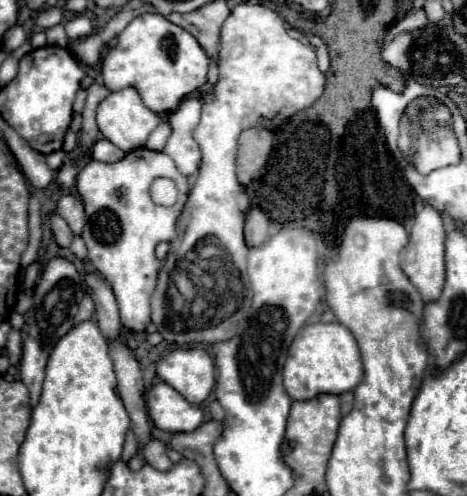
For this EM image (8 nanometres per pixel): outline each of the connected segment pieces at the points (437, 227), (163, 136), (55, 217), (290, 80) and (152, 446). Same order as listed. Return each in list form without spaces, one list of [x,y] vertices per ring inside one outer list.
[[[424,205],[420,213],[416,215],[412,233],[410,233],[410,243],[406,249],[400,253],[400,265],[402,271],[408,275],[408,279],[414,283],[414,287],[420,291],[424,301],[432,301],[440,297],[440,291],[444,287],[444,227],[442,227],[442,217],[440,211],[436,211],[432,205]]]
[[[162,123],[150,137],[148,137],[148,143],[146,143],[146,147],[148,149],[152,149],[152,151],[160,151],[162,147],[164,147],[164,143],[166,143],[166,139],[168,139],[168,135],[170,135],[170,129],[168,129],[168,125],[166,123]]]
[[[58,213],[50,215],[50,227],[52,227],[52,233],[56,237],[56,243],[60,247],[68,247],[72,241],[72,231],[70,231],[68,223],[64,223],[64,219],[60,219]]]
[[[256,3],[236,5],[224,21],[218,69],[220,79],[214,85],[212,97],[208,101],[200,99],[202,117],[194,131],[194,139],[202,151],[202,165],[184,211],[178,217],[178,223],[184,225],[170,243],[170,257],[180,259],[196,245],[196,241],[214,235],[220,245],[228,249],[240,273],[246,273],[248,247],[244,243],[244,219],[250,209],[250,197],[236,179],[234,163],[238,137],[252,127],[276,129],[288,117],[312,107],[324,91],[326,77],[316,67],[314,47],[292,37],[276,11]]]
[[[152,437],[152,439],[142,447],[142,453],[144,453],[146,463],[150,463],[152,467],[156,467],[156,469],[160,469],[160,471],[170,469],[170,465],[172,465],[172,461],[170,461],[168,455],[166,455],[166,445],[164,445],[160,439],[156,439],[156,437]]]

